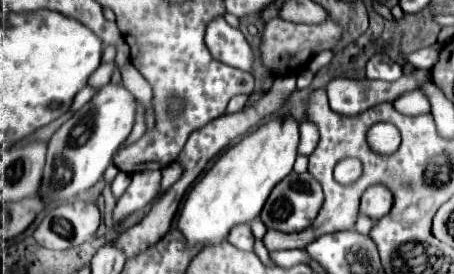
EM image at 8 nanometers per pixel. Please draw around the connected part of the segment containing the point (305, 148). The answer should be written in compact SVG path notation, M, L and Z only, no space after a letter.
M304 121L304 123L300 125L300 143L298 143L298 155L308 157L308 155L314 151L316 141L318 141L318 137L316 137L316 127L314 127L312 123Z

